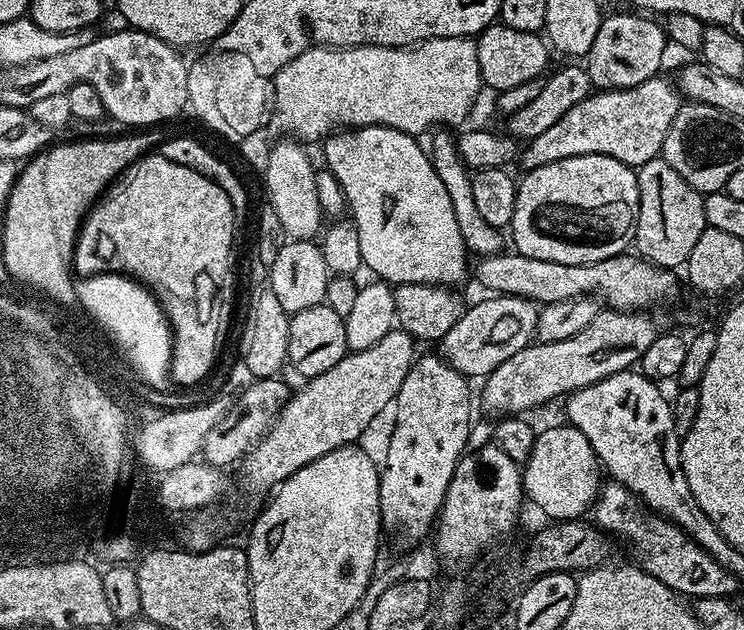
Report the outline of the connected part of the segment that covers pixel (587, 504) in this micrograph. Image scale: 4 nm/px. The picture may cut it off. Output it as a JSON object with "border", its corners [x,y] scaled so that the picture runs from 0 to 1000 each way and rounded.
{"border":[[[762,670],[733,686],[722,684],[718,714],[712,714],[712,727],[702,738],[706,789],[715,792],[742,829],[778,827],[801,798],[801,784],[809,773],[806,756],[809,738],[793,702],[788,702],[788,689]]]}

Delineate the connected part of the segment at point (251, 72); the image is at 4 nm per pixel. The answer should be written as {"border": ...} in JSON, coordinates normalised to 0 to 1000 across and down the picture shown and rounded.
{"border":[[[290,83],[255,98],[251,114],[251,152],[255,175],[265,187],[285,206],[290,206],[298,217],[320,229],[331,216],[344,210],[367,178],[368,159],[362,122],[358,122],[337,103],[336,92],[327,90],[319,83]]]}

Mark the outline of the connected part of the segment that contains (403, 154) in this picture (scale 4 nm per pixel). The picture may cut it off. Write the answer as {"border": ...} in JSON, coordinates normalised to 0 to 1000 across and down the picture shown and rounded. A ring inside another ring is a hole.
{"border":[[[492,200],[491,203],[474,203],[472,206],[458,206],[437,221],[433,233],[435,233],[435,254],[438,267],[446,273],[449,283],[453,284],[462,305],[462,316],[466,329],[473,330],[472,354],[478,357],[481,365],[481,390],[487,397],[487,410],[489,411],[488,424],[496,425],[501,432],[501,440],[509,441],[512,446],[520,448],[523,452],[535,451],[595,451],[598,454],[618,454],[624,443],[632,438],[632,402],[624,392],[621,384],[621,371],[616,367],[616,351],[610,346],[610,325],[605,321],[605,308],[599,308],[599,295],[594,295],[594,283],[589,283],[589,276],[581,262],[581,249],[565,230],[566,224],[560,217],[546,213],[540,206],[530,206],[519,200]]]}

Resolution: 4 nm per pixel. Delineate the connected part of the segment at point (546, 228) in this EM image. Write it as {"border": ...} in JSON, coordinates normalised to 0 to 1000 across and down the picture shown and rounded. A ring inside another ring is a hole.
{"border":[[[782,244],[711,267],[703,276],[694,294],[691,346],[685,357],[685,387],[692,398],[707,410],[728,410],[728,416],[755,416],[761,422],[809,416],[845,398],[855,378],[860,310],[855,273],[843,260],[809,244]]]}

